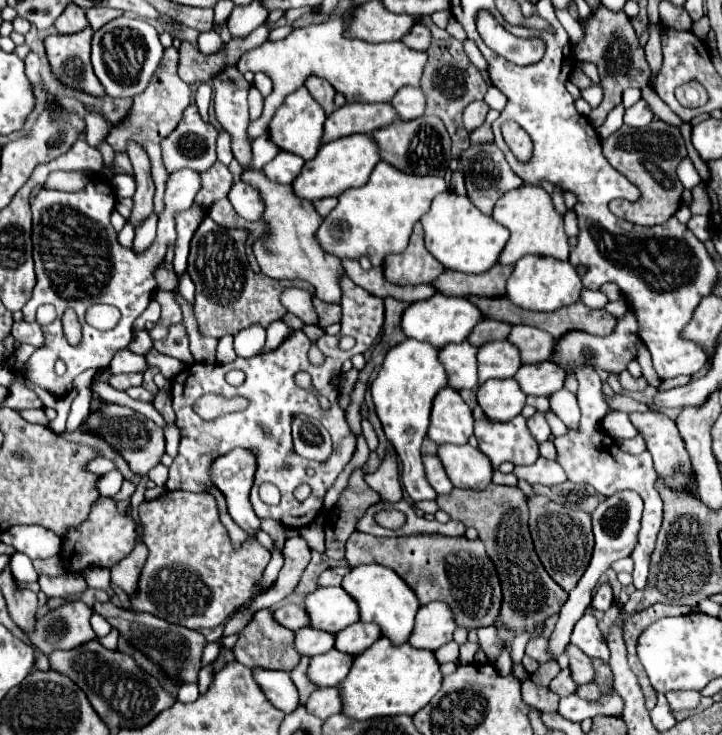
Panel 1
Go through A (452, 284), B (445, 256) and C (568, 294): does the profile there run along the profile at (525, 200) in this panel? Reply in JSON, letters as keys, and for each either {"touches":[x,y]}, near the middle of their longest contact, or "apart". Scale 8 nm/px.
{"A":{"touches":[504,264]},"B":{"touches":[508,232]},"C":{"touches":[541,256]}}

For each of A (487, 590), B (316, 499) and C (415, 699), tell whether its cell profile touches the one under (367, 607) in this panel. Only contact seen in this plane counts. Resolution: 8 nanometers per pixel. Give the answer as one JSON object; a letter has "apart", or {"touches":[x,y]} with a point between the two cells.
{"A":{"touches":[396,574]},"B":"apart","C":{"touches":[392,643]}}

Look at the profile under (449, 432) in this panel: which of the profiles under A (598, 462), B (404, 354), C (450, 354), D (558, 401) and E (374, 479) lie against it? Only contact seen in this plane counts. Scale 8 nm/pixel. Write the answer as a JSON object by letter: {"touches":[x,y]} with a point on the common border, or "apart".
{"A":"apart","B":{"touches":[431,408]},"C":{"touches":[452,388]},"D":"apart","E":"apart"}

